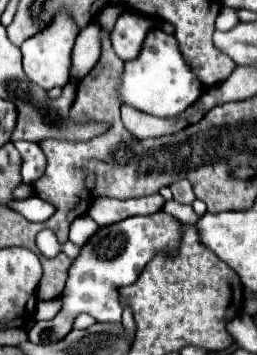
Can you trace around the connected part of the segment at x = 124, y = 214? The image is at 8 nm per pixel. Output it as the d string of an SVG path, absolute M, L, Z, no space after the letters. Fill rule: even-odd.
M160 194L144 196L144 198L132 198L132 200L114 200L114 198L96 198L88 210L88 214L94 218L94 222L104 228L110 224L116 224L130 216L144 216L154 214L164 206L164 198Z

